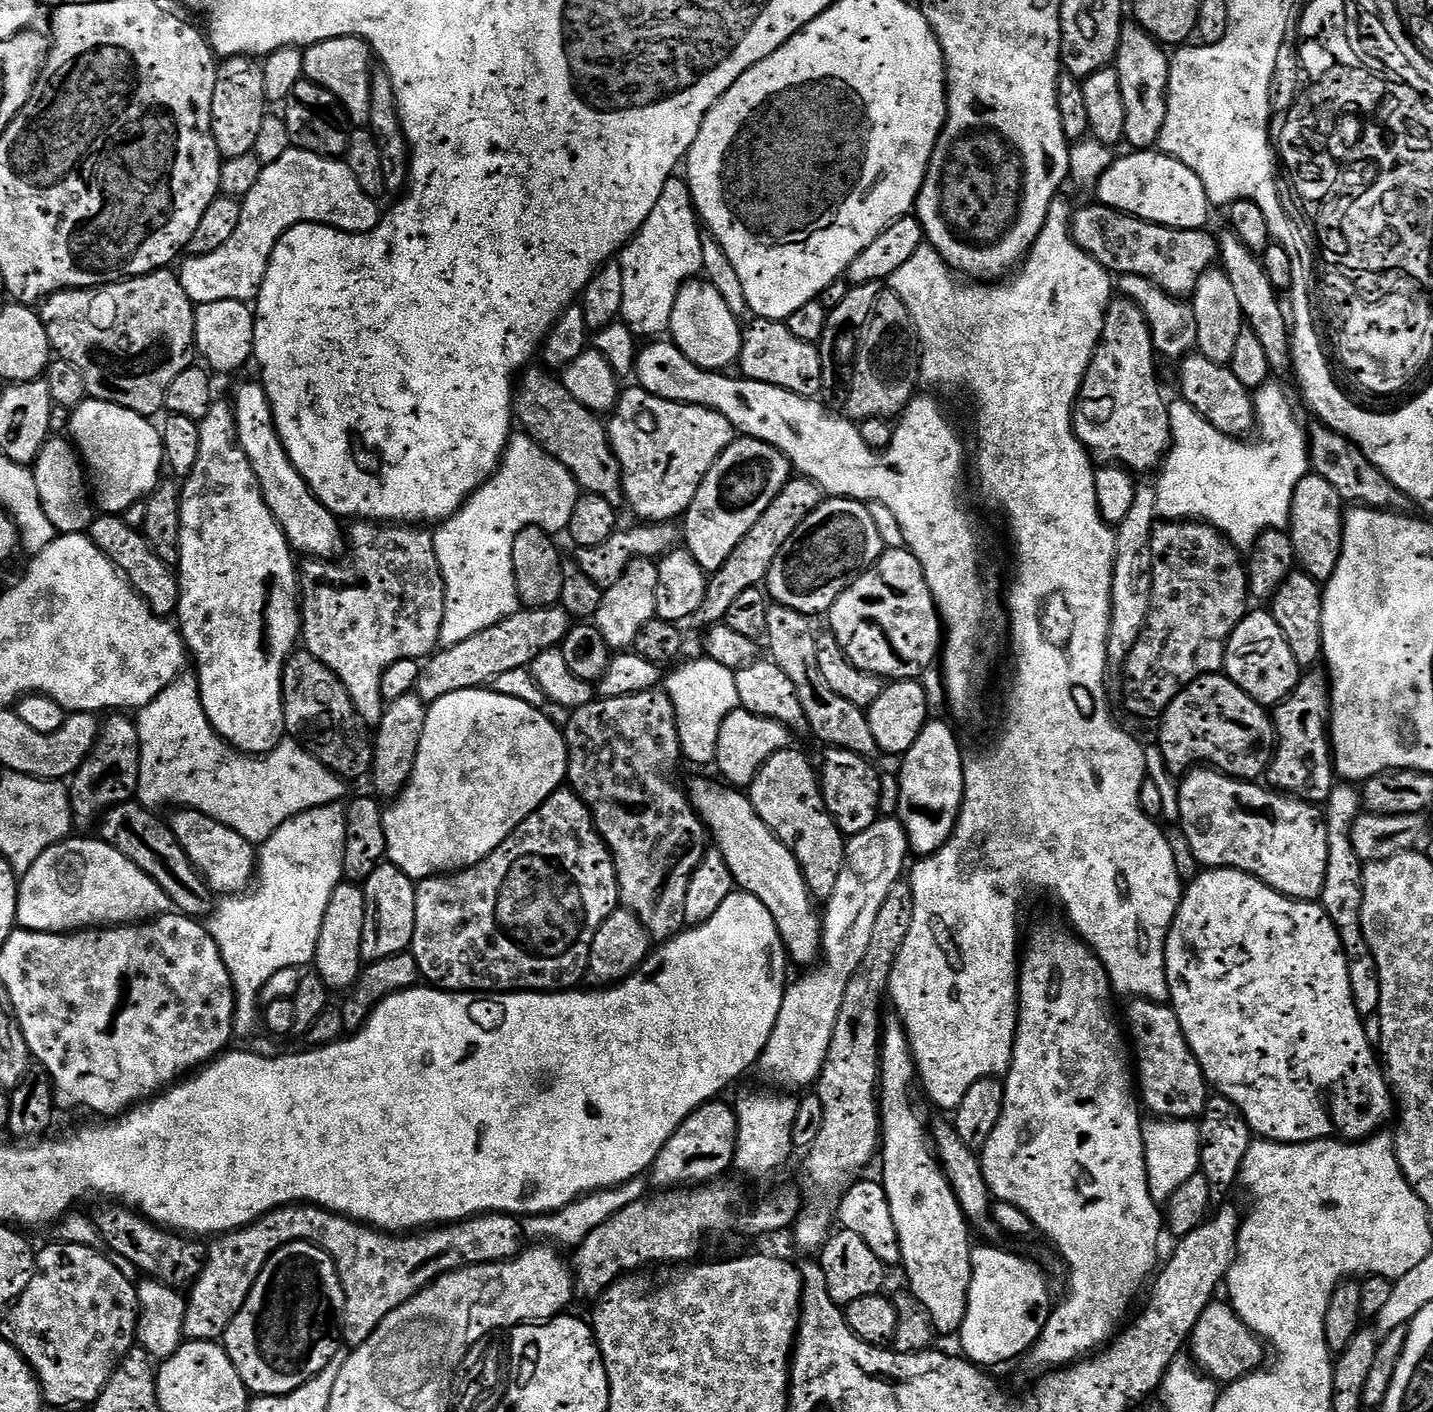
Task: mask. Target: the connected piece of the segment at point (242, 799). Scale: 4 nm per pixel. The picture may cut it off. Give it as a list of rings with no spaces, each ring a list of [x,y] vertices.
[[[195,675],[179,676],[154,702],[139,709],[135,717],[138,738],[140,739],[140,771],[152,772],[152,800],[156,804],[172,804],[182,808],[193,808],[226,826],[237,837],[249,840],[253,846],[259,846],[278,830],[290,818],[306,810],[314,810],[327,804],[338,804],[345,799],[345,781],[318,758],[304,751],[304,745],[291,738],[285,738],[280,745],[266,756],[245,756],[231,748],[214,730],[210,712],[200,700],[200,682]]]

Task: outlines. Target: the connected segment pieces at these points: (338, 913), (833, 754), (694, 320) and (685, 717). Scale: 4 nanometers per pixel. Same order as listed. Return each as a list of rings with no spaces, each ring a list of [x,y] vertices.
[[[342,882],[330,894],[330,906],[326,906],[326,918],[322,918],[322,934],[318,934],[314,971],[321,976],[330,990],[351,989],[360,976],[365,963],[362,958],[362,930],[366,926],[366,898],[364,889],[356,882]]]
[[[828,748],[825,753],[824,765],[821,763],[818,768],[824,804],[845,837],[851,838],[862,834],[880,816],[881,773],[876,772],[869,757],[859,756],[850,750]]]
[[[695,278],[681,286],[674,302],[670,340],[678,350],[682,350],[682,354],[686,354],[686,358],[690,358],[690,362],[707,372],[719,372],[731,369],[728,367],[739,361],[744,333],[741,321],[732,313],[730,306],[726,306],[722,294],[718,294],[707,279]]]
[[[708,657],[686,664],[681,663],[674,672],[665,677],[662,688],[674,703],[678,718],[680,749],[683,757],[700,766],[711,765],[716,758],[718,733],[722,722],[736,707],[739,707],[736,672],[714,662]]]

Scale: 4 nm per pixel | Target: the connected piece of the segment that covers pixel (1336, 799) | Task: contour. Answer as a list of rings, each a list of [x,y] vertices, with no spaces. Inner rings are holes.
[[[1348,782],[1337,783],[1330,794],[1326,805],[1326,823],[1328,833],[1328,857],[1326,858],[1326,882],[1320,895],[1319,903],[1323,904],[1326,914],[1334,922],[1348,959],[1350,974],[1350,994],[1354,998],[1354,1006],[1361,1018],[1379,1013],[1382,998],[1382,982],[1378,974],[1378,966],[1374,962],[1374,954],[1362,934],[1362,894],[1364,893],[1364,864],[1354,854],[1352,841],[1352,823],[1362,811],[1362,792],[1359,787]]]

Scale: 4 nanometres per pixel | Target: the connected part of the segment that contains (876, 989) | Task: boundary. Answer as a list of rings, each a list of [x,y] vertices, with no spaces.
[[[899,882],[890,890],[882,905],[882,910],[878,913],[866,958],[862,958],[862,964],[850,978],[846,986],[846,994],[842,998],[842,1010],[838,1010],[838,1022],[834,1022],[834,1038],[830,1038],[830,1050],[826,1054],[826,1062],[822,1066],[820,1079],[814,1088],[815,1095],[819,1096],[822,1102],[822,1110],[826,1110],[826,1122],[822,1122],[821,1133],[806,1152],[808,1161],[804,1164],[805,1192],[802,1192],[802,1207],[794,1220],[796,1244],[804,1252],[816,1254],[823,1248],[837,1223],[840,1201],[847,1194],[848,1187],[865,1175],[864,1167],[871,1162],[875,1152],[877,1155],[882,1144],[878,1103],[880,1037],[882,1035],[880,1003],[883,1000],[885,1003],[892,967],[898,958],[898,950],[902,950],[902,942],[906,942],[906,934],[910,934],[912,923],[914,923],[914,890],[911,883]]]

